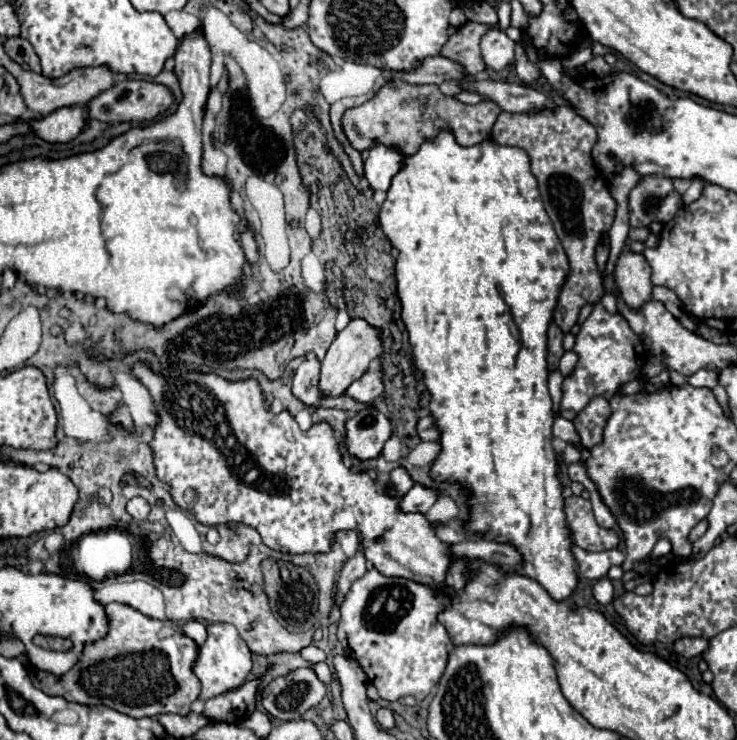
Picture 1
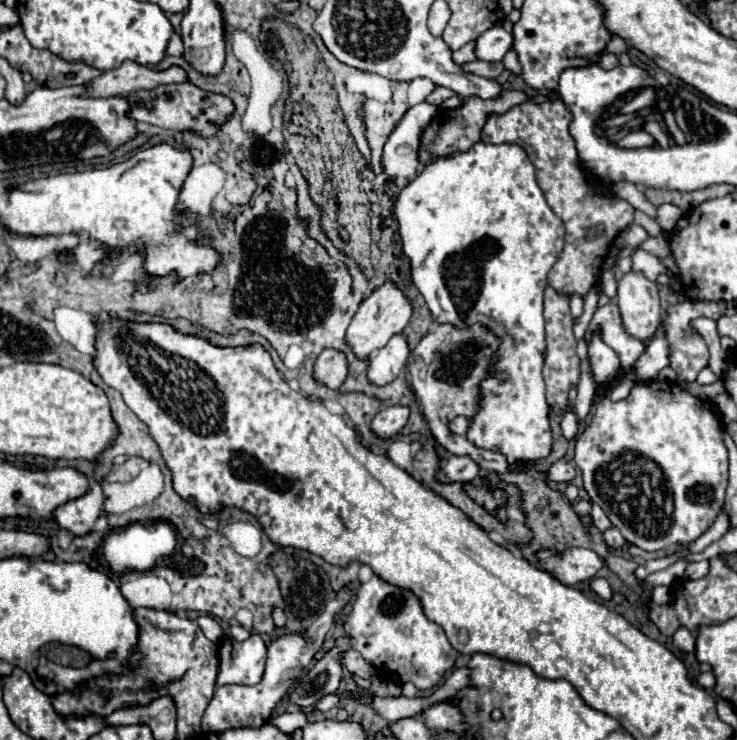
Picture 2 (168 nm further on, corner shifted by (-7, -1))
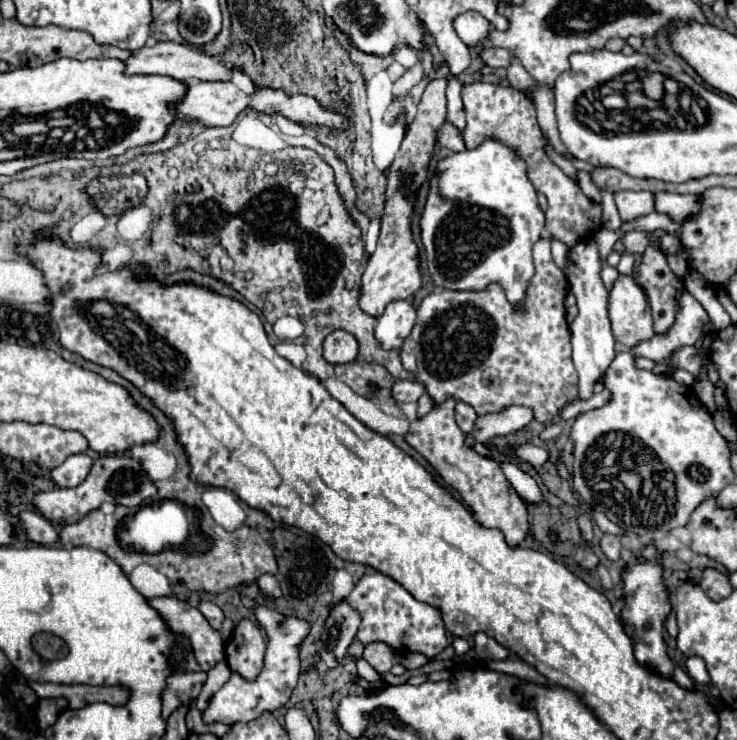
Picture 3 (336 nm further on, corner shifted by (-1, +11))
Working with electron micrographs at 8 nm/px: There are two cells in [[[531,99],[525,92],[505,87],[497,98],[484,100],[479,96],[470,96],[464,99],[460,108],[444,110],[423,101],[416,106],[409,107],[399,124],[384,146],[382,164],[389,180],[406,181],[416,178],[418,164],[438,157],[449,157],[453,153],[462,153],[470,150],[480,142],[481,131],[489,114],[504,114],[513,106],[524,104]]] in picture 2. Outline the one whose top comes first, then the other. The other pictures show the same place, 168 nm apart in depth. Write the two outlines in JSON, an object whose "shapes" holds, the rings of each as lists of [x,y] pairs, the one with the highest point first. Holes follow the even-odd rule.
{"shapes":[[[[505,87],[497,98],[484,100],[479,96],[470,96],[470,98],[464,99],[460,108],[454,110],[439,108],[433,121],[430,121],[430,124],[426,125],[422,131],[418,149],[419,161],[424,163],[426,160],[431,159],[432,156],[435,159],[438,157],[449,157],[453,153],[467,152],[477,142],[480,142],[481,131],[489,114],[504,114],[513,106],[524,104],[529,99],[531,99],[530,96],[527,96],[525,92]]],[[[425,101],[409,107],[389,135],[382,154],[384,172],[389,180],[408,183],[416,178],[422,131],[433,121],[438,109]]]]}

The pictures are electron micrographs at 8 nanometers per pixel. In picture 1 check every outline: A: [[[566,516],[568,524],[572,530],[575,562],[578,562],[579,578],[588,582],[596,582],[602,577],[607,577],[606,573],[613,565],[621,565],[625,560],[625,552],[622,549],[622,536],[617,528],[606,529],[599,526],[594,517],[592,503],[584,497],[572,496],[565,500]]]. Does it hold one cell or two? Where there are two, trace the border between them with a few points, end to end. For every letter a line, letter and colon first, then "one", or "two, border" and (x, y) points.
A: two, border (573, 545), (575, 544), (586, 550), (593, 551), (621, 547)

